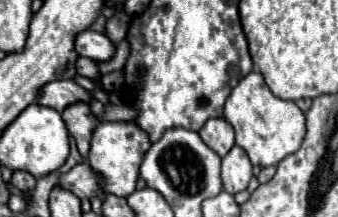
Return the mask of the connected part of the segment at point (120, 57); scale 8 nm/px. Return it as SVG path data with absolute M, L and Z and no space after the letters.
M124 39L116 49L115 56L107 62L99 62L99 72L103 76L113 71L121 70L130 54L130 45L126 39Z

